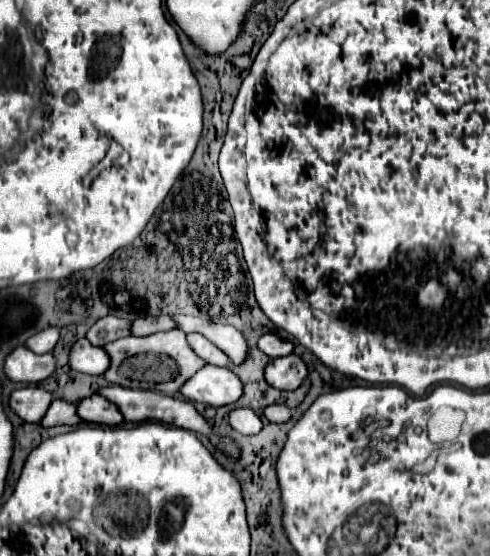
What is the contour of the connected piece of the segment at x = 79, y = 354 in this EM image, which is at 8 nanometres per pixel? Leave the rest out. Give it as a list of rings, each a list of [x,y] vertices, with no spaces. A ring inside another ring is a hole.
[[[82,338],[70,352],[70,366],[76,372],[102,376],[110,368],[110,356],[102,346],[94,346],[86,338]]]

